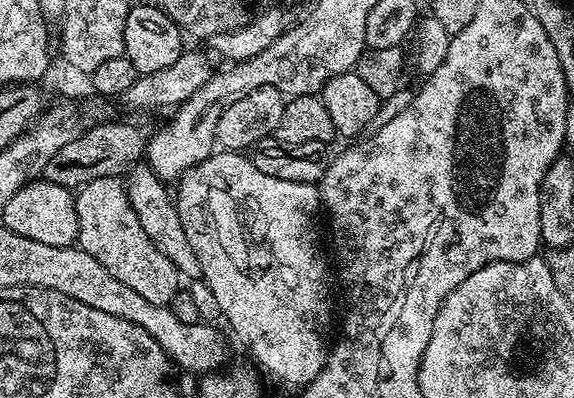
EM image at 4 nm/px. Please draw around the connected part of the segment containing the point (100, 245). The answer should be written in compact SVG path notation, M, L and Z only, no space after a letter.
M113 176L97 178L78 189L74 198L79 227L78 247L83 248L85 254L93 254L113 278L121 278L121 282L137 290L141 298L170 305L181 288L179 271L161 250L157 250L157 246L153 246L153 242L149 242L149 234L145 234L137 214L133 214L124 181Z

